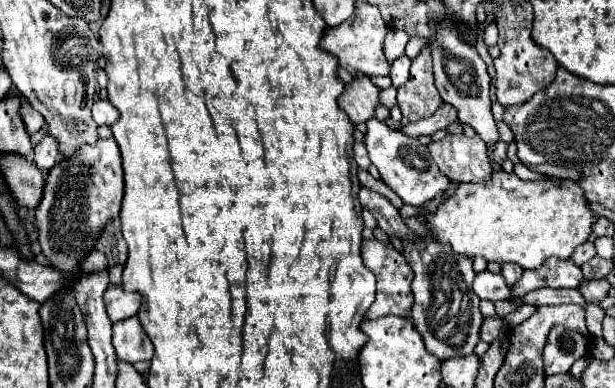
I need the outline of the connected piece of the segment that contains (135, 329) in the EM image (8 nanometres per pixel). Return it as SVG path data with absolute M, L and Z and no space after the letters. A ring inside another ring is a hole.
M137 317L113 323L113 347L117 357L129 363L151 361L153 357L153 343Z

